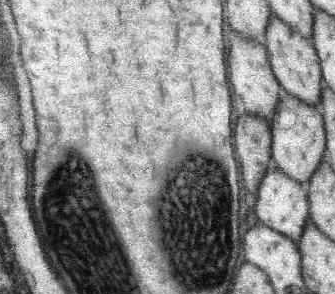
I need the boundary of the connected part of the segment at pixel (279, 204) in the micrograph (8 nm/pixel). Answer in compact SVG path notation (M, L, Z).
M272 165L259 184L255 212L262 224L275 229L275 232L279 232L279 234L287 236L287 238L291 238L291 240L298 243L299 236L303 234L303 228L305 228L307 220L310 220L309 199L305 185L293 180L291 176L287 176L285 172L281 172L279 168Z

